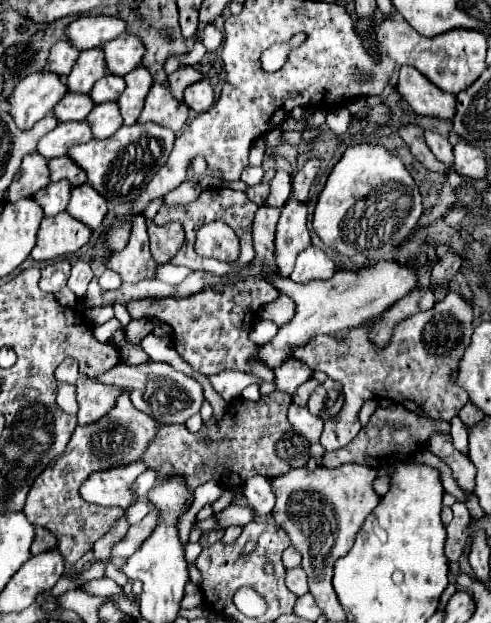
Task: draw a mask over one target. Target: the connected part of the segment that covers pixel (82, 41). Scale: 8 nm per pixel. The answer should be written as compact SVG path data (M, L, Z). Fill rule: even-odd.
M80 16L70 26L66 26L64 38L82 52L114 40L124 30L126 22L118 16Z

